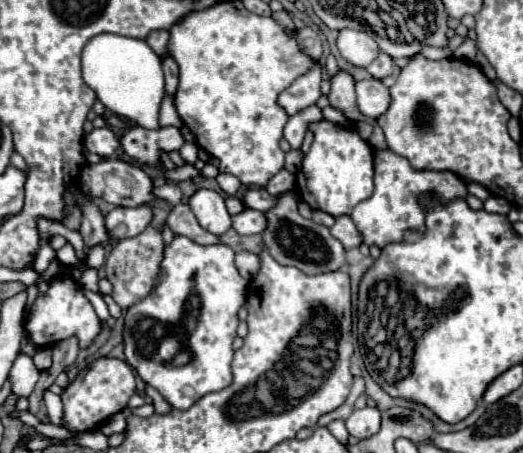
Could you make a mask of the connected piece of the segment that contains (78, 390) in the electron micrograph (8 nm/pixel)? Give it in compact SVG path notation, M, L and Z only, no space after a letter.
M100 358L94 360L88 368L80 370L80 374L68 384L62 392L62 404L64 404L64 414L70 430L76 432L88 432L98 428L100 422L104 422L110 414L122 410L128 404L128 398L136 390L136 376L134 370L118 358Z

